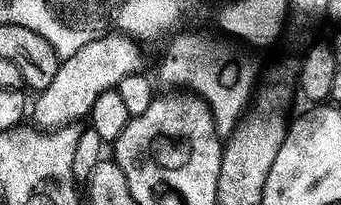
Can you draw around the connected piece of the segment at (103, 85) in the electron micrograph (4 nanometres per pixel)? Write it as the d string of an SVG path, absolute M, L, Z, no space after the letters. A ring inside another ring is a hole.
M109 35L82 47L78 55L63 58L58 75L54 75L54 83L35 98L32 117L37 122L32 121L44 131L83 122L83 117L85 120L91 114L94 103L98 103L102 95L113 92L128 77L128 64L135 59L136 48L137 42L127 36Z

